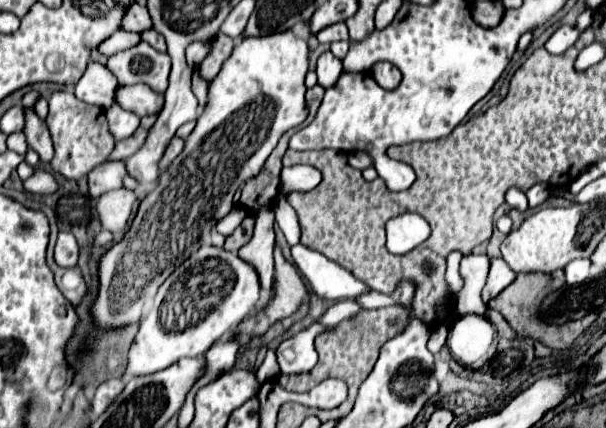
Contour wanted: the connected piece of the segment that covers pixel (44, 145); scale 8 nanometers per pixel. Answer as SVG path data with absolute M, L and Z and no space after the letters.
M24 108L24 114L26 114L26 122L24 122L22 132L26 136L28 146L34 152L38 152L42 162L50 162L52 154L54 154L54 148L52 148L52 138L50 138L50 132L48 132L44 120L40 120L36 116L34 108Z

